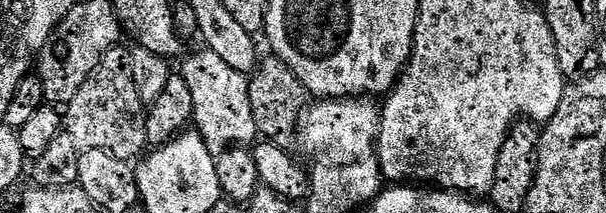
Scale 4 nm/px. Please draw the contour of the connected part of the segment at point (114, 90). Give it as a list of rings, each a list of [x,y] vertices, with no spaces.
[[[125,45],[113,46],[100,60],[100,64],[84,80],[84,88],[76,92],[76,96],[65,107],[64,130],[72,136],[76,148],[80,151],[95,150],[96,152],[108,152],[108,156],[116,156],[116,160],[124,160],[133,163],[143,157],[146,145],[146,115],[147,103],[140,100],[140,92],[136,92],[136,80],[132,76],[132,56]]]

